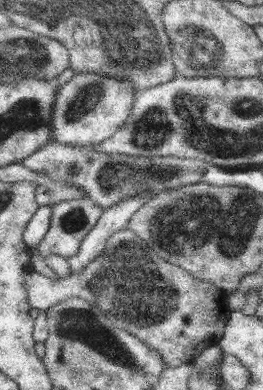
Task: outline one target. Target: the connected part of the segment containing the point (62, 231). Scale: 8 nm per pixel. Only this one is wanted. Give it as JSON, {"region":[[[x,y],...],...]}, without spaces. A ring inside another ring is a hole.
{"region":[[[88,198],[75,199],[71,201],[63,201],[52,205],[51,223],[48,232],[43,236],[41,243],[39,243],[37,254],[33,254],[30,257],[30,264],[34,267],[34,270],[49,279],[60,279],[59,274],[49,269],[43,261],[43,256],[55,254],[64,258],[71,257],[77,253],[79,246],[83,241],[83,238],[91,231],[91,228],[97,223],[99,217],[101,217],[101,210],[92,200]]]}

